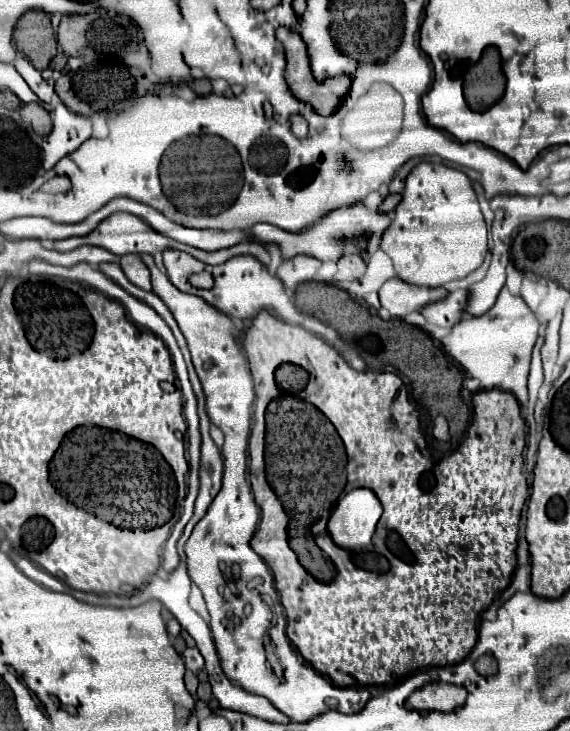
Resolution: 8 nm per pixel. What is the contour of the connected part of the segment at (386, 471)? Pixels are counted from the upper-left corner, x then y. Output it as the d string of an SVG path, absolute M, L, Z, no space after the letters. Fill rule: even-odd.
M259 312L255 316L253 326L245 332L243 346L257 392L253 432L249 440L249 480L255 504L261 510L261 522L251 546L273 572L275 588L287 616L287 638L301 652L301 656L335 686L397 686L419 668L463 662L477 642L479 614L489 608L497 592L501 594L507 584L511 584L511 576L517 566L515 552L519 520L529 492L523 476L525 422L515 396L497 388L477 392L472 398L474 415L466 438L460 448L442 459L435 468L435 462L425 446L425 436L420 430L419 412L410 401L403 382L395 374L353 370L337 354L337 350L325 344L319 336L303 330L301 326L291 326L279 318L273 318L269 312ZM275 378L283 390L293 394L301 392L307 384L307 402L327 414L343 440L347 454L345 490L369 488L377 494L383 506L383 516L371 544L355 550L355 554L353 550L347 552L343 548L339 552L335 546L335 566L315 566L315 572L325 574L309 576L299 564L285 536L287 512L265 480L263 412L275 398Z

